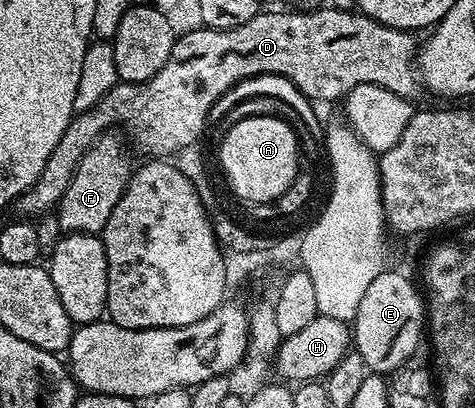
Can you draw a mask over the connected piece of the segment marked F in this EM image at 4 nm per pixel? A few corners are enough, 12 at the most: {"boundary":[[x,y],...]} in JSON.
{"boundary":[[119,134],[84,154],[54,213],[61,232],[100,235],[132,180]]}

